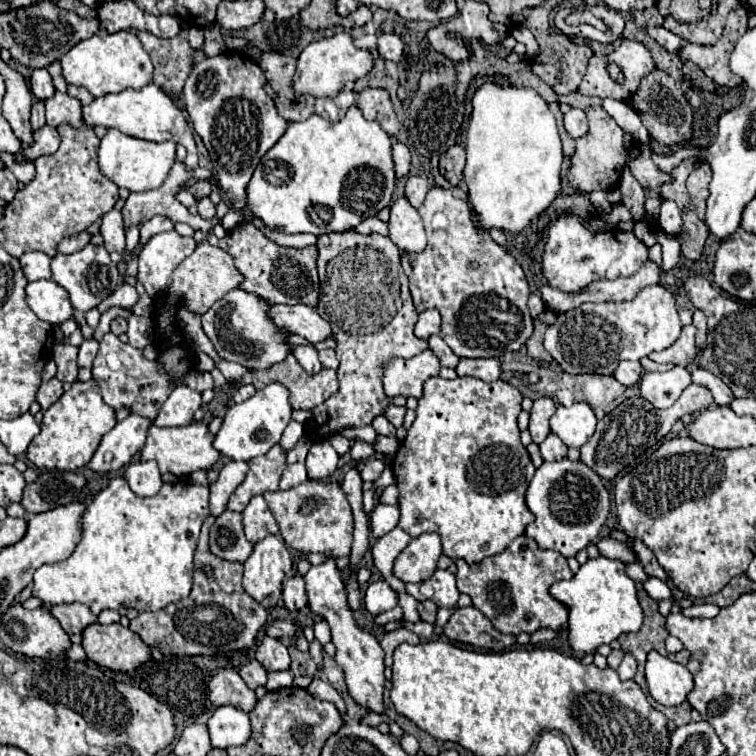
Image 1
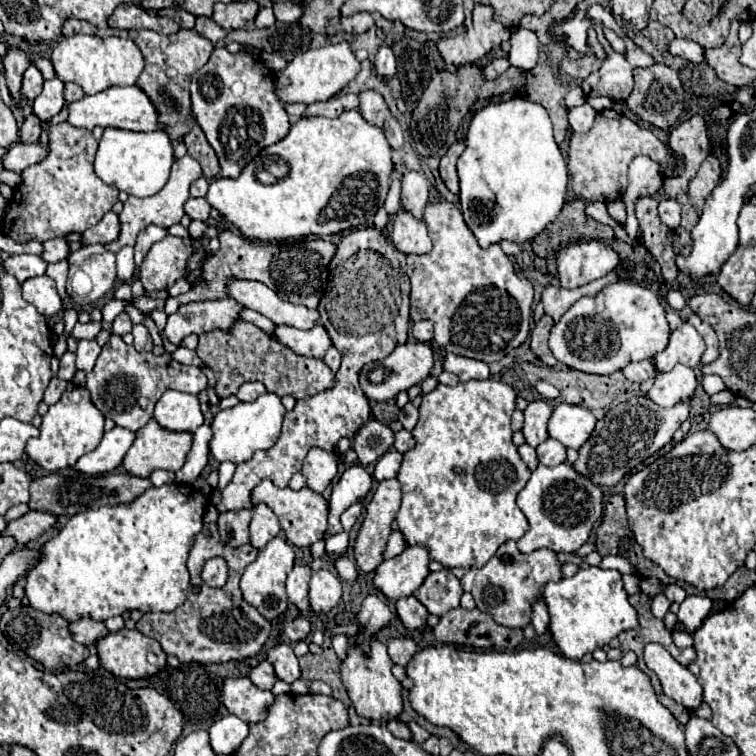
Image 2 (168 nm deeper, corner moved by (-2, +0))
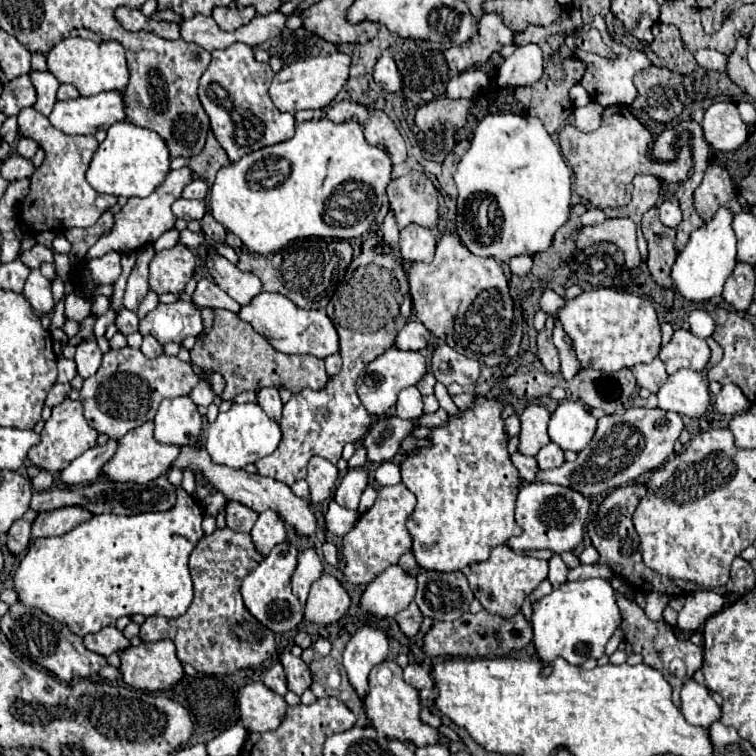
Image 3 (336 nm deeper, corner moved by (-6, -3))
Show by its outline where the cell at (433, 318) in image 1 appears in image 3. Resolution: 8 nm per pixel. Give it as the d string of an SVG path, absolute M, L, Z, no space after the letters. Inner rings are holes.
M410 319L396 335L396 341L392 347L396 349L406 349L406 351L422 351L428 345L430 331L416 319Z

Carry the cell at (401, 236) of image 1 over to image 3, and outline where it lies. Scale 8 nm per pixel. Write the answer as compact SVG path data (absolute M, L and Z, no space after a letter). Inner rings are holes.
M408 225L400 231L400 253L406 261L430 263L434 259L436 237L430 229L420 225Z

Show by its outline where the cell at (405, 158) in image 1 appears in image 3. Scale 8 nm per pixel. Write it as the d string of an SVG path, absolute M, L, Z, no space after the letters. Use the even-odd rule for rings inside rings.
M392 211L386 215L386 219L382 223L382 233L384 233L384 245L390 247L390 251L394 251L396 245L398 245L398 233L400 233L400 229L396 225L396 219L394 219Z

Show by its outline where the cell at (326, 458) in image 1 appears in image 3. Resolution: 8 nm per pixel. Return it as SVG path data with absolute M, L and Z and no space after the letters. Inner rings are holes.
M312 457L308 463L308 485L310 485L310 501L322 503L326 501L336 487L338 479L338 467L332 465L328 459Z

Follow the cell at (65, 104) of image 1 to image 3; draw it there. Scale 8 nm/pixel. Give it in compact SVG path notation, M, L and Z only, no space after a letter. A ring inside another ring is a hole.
M30 71L28 75L38 97L34 109L42 115L48 115L52 111L52 105L56 103L56 89L60 87L60 83L50 71Z

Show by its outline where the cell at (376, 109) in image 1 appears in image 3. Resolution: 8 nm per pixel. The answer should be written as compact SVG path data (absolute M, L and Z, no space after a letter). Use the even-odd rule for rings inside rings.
M372 111L370 121L364 127L364 135L368 145L380 147L390 155L392 165L406 161L406 143L384 111Z

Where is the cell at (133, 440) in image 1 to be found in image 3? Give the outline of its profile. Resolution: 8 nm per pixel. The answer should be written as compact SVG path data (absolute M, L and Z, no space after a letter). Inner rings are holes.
M108 441L106 445L96 445L88 451L84 451L80 457L76 457L62 473L60 479L66 485L82 485L82 483L92 483L104 465L108 457L116 453L116 441Z

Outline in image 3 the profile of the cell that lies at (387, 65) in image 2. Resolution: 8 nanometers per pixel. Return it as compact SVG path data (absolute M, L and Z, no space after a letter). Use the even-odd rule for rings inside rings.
M382 55L374 67L374 81L388 93L396 93L402 87L398 67L390 55Z

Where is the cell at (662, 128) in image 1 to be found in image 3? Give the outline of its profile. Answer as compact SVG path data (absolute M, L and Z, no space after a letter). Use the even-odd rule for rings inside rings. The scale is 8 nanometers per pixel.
M652 65L634 77L634 85L638 97L632 101L632 107L646 111L654 121L668 123L682 113L680 97L686 97L686 93L678 73Z

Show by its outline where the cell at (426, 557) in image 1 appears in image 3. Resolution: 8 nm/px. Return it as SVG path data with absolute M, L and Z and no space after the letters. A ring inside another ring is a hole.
M392 565L366 585L360 597L360 609L374 617L394 617L414 601L414 595L416 577L404 573L400 565Z

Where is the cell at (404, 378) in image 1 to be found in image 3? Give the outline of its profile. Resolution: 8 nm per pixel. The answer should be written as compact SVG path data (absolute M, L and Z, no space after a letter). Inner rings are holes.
M388 349L380 357L376 357L360 373L360 377L356 381L356 391L358 391L358 397L360 397L360 401L362 401L362 405L366 407L368 413L372 413L372 415L384 415L396 403L398 393L404 387L416 385L424 375L426 375L426 359L418 351L412 353L412 351Z

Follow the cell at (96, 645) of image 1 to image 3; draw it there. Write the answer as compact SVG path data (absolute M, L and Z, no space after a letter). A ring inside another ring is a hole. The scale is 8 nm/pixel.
M170 639L128 647L120 659L122 679L142 691L166 691L184 677L184 667Z

